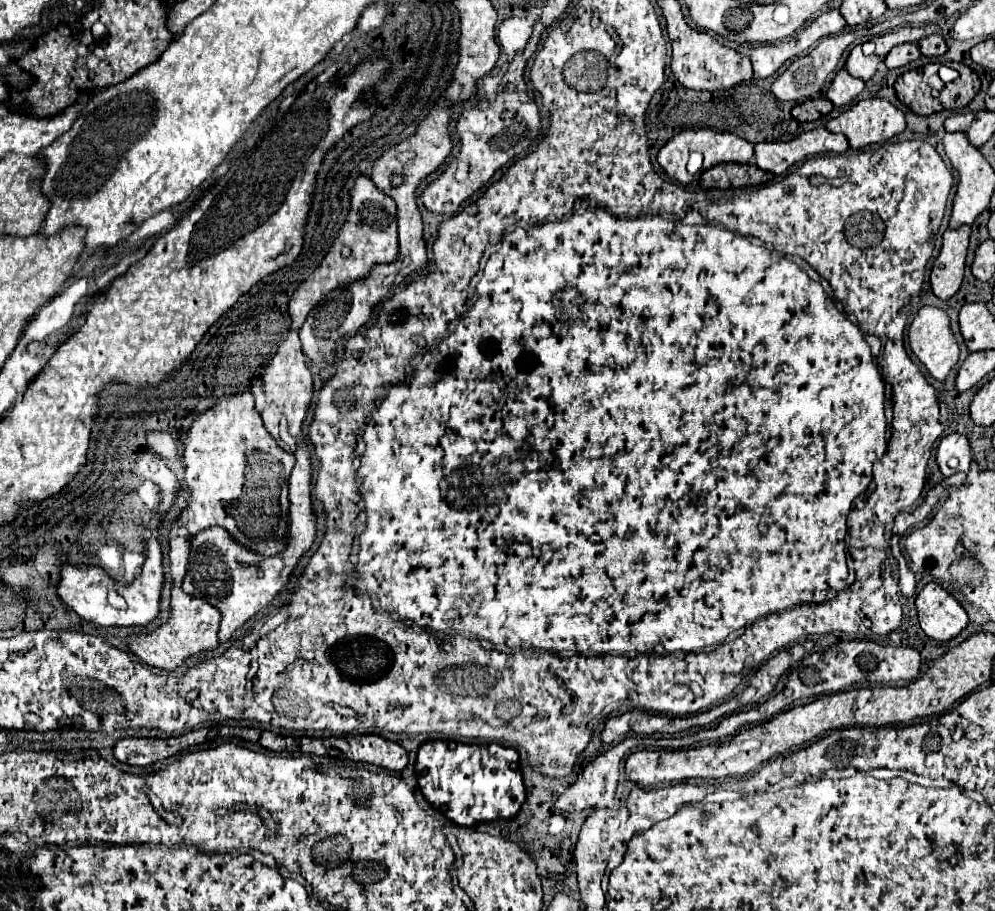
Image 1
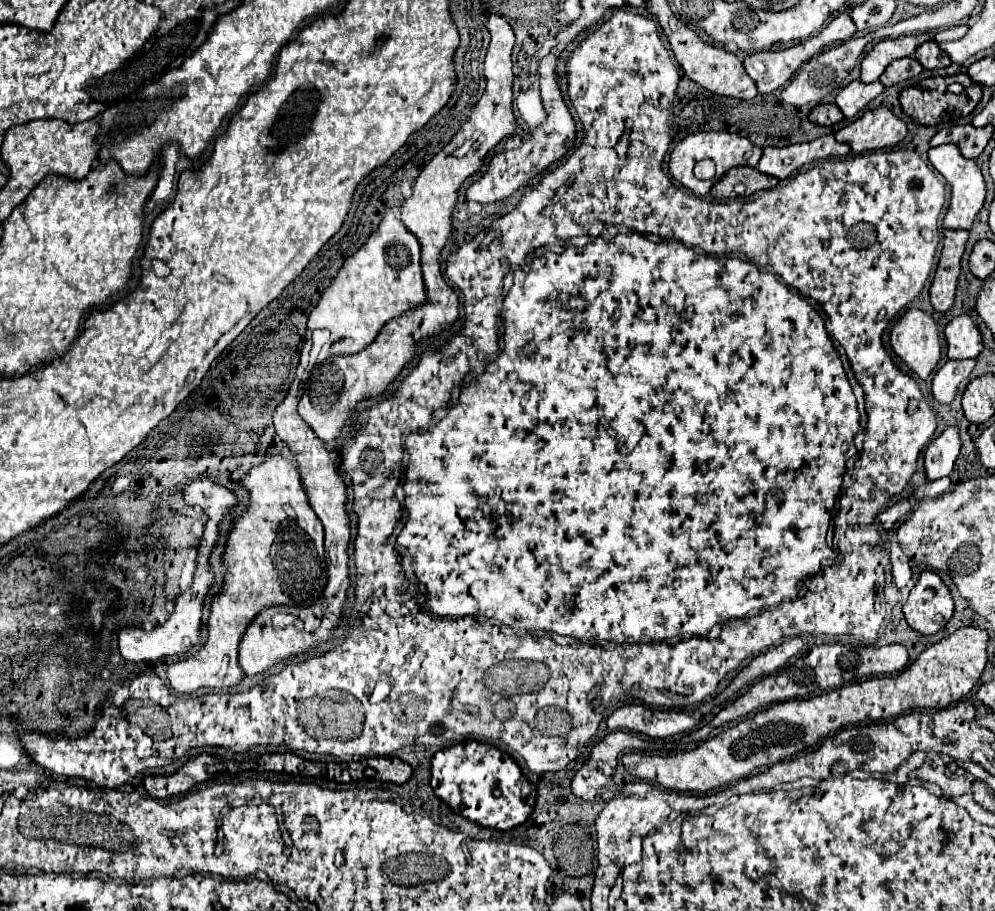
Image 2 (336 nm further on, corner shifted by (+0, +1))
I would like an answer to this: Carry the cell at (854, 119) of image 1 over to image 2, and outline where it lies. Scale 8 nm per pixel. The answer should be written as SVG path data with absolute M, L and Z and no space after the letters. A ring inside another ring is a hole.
M879 107L865 111L857 121L835 133L839 143L847 143L851 151L865 153L875 149L885 149L901 143L907 135L907 125L897 119L889 109Z

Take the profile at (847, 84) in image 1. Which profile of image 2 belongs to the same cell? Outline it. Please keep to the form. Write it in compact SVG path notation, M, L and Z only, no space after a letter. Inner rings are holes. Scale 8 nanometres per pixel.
M853 81L847 87L843 87L837 95L837 107L843 111L845 117L855 117L861 109L865 109L881 91L883 83L875 81L865 85L863 81Z

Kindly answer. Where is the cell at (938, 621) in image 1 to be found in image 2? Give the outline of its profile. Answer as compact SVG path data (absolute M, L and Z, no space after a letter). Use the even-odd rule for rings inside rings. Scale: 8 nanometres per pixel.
M923 571L917 585L911 589L903 615L911 629L933 635L945 627L953 615L953 599L949 587L933 571Z

